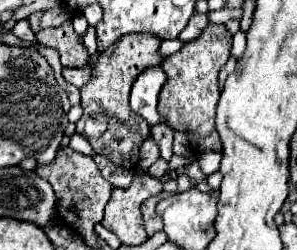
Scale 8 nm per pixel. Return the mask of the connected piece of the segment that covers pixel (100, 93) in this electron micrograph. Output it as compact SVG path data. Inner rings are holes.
M130 33L100 53L92 79L82 87L84 115L76 123L76 131L86 137L96 153L106 155L112 163L124 169L136 169L140 163L140 141L150 135L150 125L130 109L128 97L134 79L148 67L160 65L160 39L150 33Z

